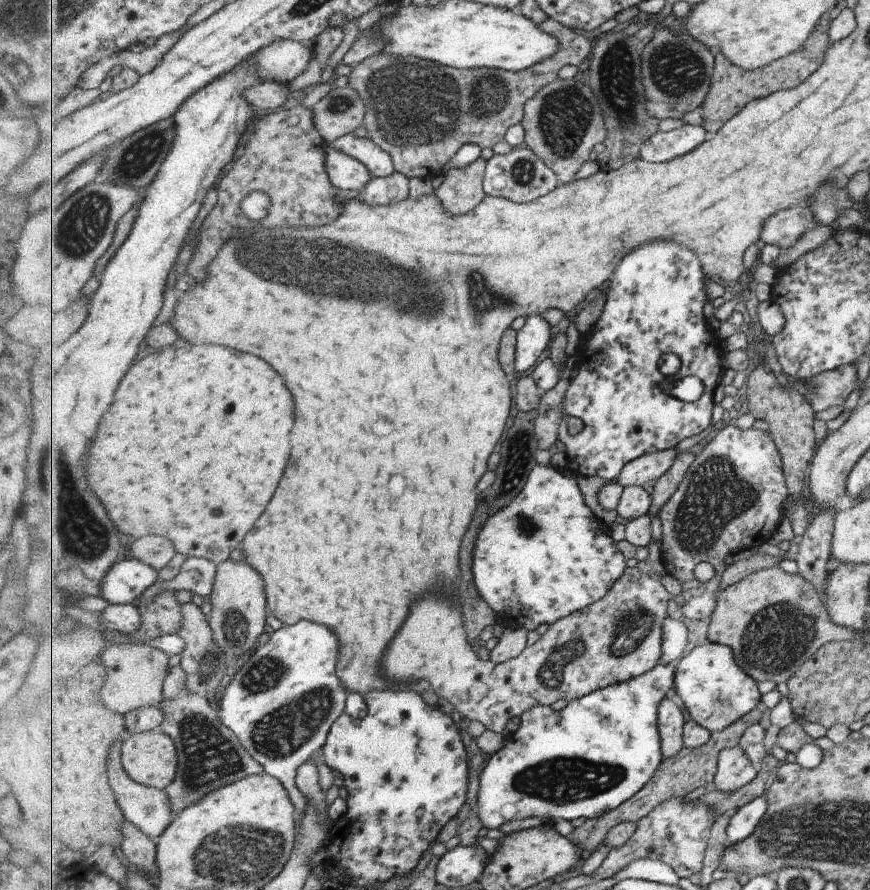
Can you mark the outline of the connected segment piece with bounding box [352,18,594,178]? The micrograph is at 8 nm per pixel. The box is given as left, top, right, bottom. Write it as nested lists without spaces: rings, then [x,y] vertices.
[[[549,18],[541,24],[541,27],[560,38],[564,47],[558,54],[520,72],[491,69],[490,67],[457,69],[436,61],[426,62],[426,59],[423,59],[422,62],[416,62],[416,64],[396,61],[387,68],[382,68],[382,66],[374,68],[374,60],[368,58],[354,72],[352,86],[360,91],[362,98],[365,98],[368,107],[365,126],[368,128],[371,138],[393,156],[398,171],[409,177],[428,178],[443,174],[446,165],[468,143],[478,143],[483,148],[492,149],[496,144],[505,141],[508,130],[514,124],[520,124],[525,119],[527,102],[533,99],[544,87],[560,79],[560,72],[568,64],[582,66],[582,62],[586,58],[590,58],[590,53],[594,51],[586,36],[556,19]]]

